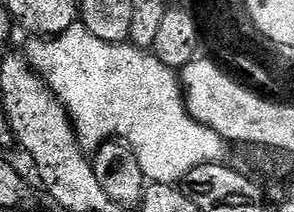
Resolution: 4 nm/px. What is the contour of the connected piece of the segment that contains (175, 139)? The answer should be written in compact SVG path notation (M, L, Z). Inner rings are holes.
M77 24L51 40L32 40L26 51L26 59L64 106L72 127L76 129L76 138L85 152L95 152L104 143L119 140L132 149L145 179L163 180L168 184L183 183L185 176L202 164L225 161L223 152L216 150L216 146L225 145L224 138L192 119L184 103L184 92L177 71L158 61L155 54L137 50L131 44L100 40L83 24Z

